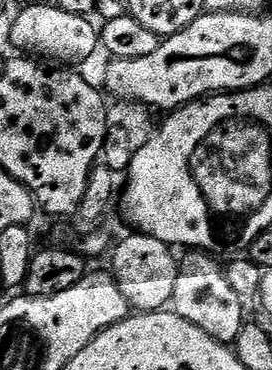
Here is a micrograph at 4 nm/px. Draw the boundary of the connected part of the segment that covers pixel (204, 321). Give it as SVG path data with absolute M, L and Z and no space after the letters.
M191 251L186 256L187 258L182 258L177 283L173 287L173 295L171 296L174 313L181 319L193 323L193 327L201 327L201 331L205 331L205 335L209 335L223 345L234 346L237 335L243 330L245 324L245 318L243 318L245 303L239 298L237 291L233 291L233 287L229 287L229 279L224 266L222 264L218 265L215 262L216 258L212 254Z

